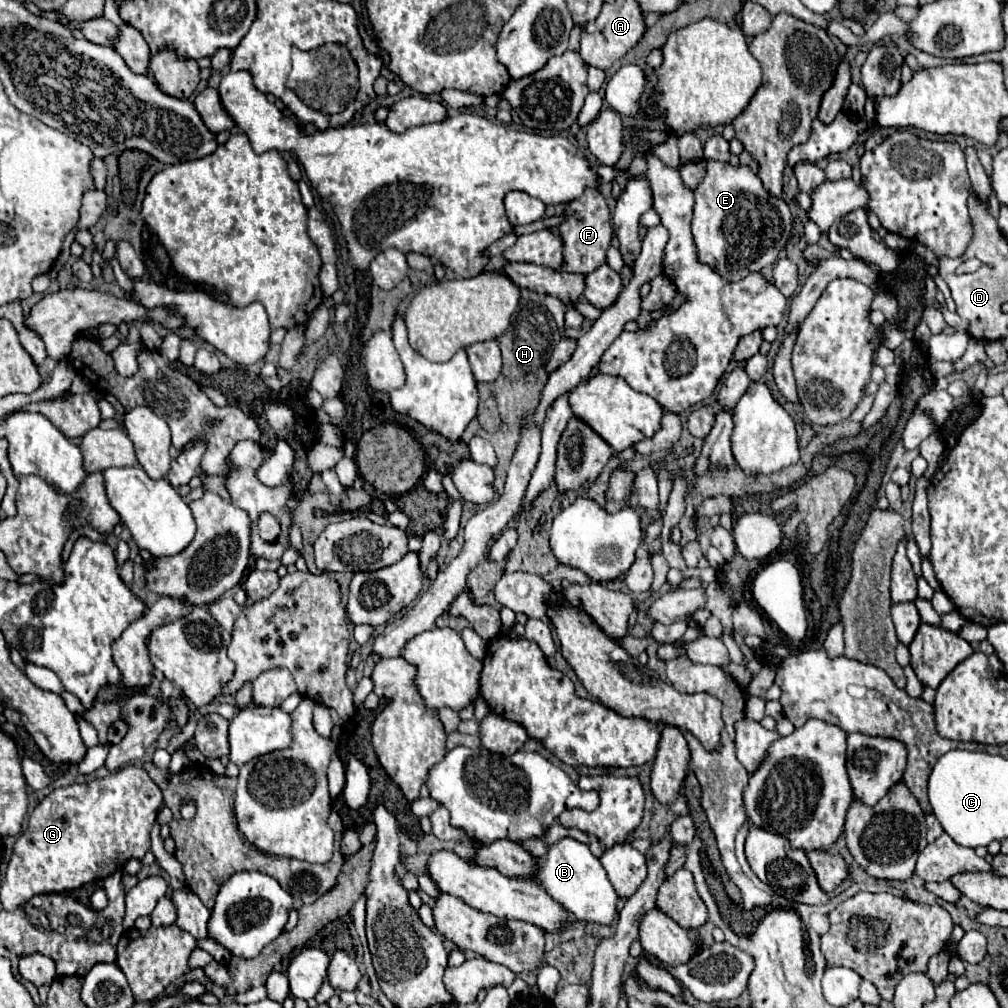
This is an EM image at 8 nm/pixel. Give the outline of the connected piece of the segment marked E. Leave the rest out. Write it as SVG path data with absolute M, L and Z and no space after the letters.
M708 160L708 172L706 172L706 178L704 182L694 190L694 196L696 196L696 206L694 206L694 220L692 220L692 236L694 236L694 244L696 244L696 250L698 250L698 260L706 266L710 266L712 270L716 270L726 282L738 282L742 280L744 276L748 276L750 272L760 272L762 268L770 266L776 262L778 254L786 248L786 244L790 242L790 236L792 236L792 212L788 208L788 204L782 200L782 198L776 198L772 196L764 186L762 186L762 180L744 164L740 166L732 166L732 164L724 164L724 162L714 162L714 160Z

